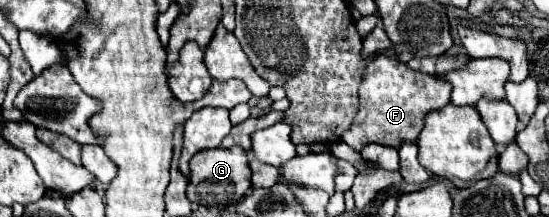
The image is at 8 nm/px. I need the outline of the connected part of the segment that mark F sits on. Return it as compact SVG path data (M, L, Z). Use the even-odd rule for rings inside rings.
M377 56L369 64L371 66L365 68L363 82L359 86L359 114L355 116L349 136L343 136L341 140L357 152L369 142L377 142L391 148L397 148L403 142L415 142L423 128L423 116L431 110L439 110L449 104L451 86L447 86L447 82L443 80L437 80L435 76L427 76L423 72L407 68L397 58Z

